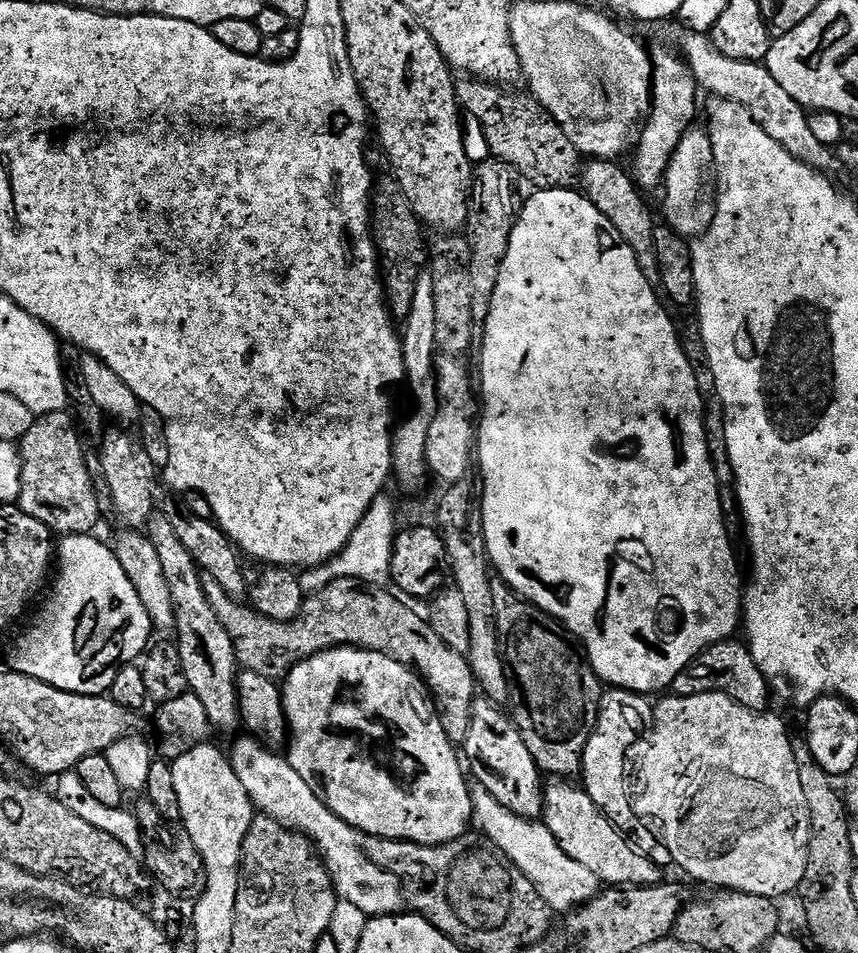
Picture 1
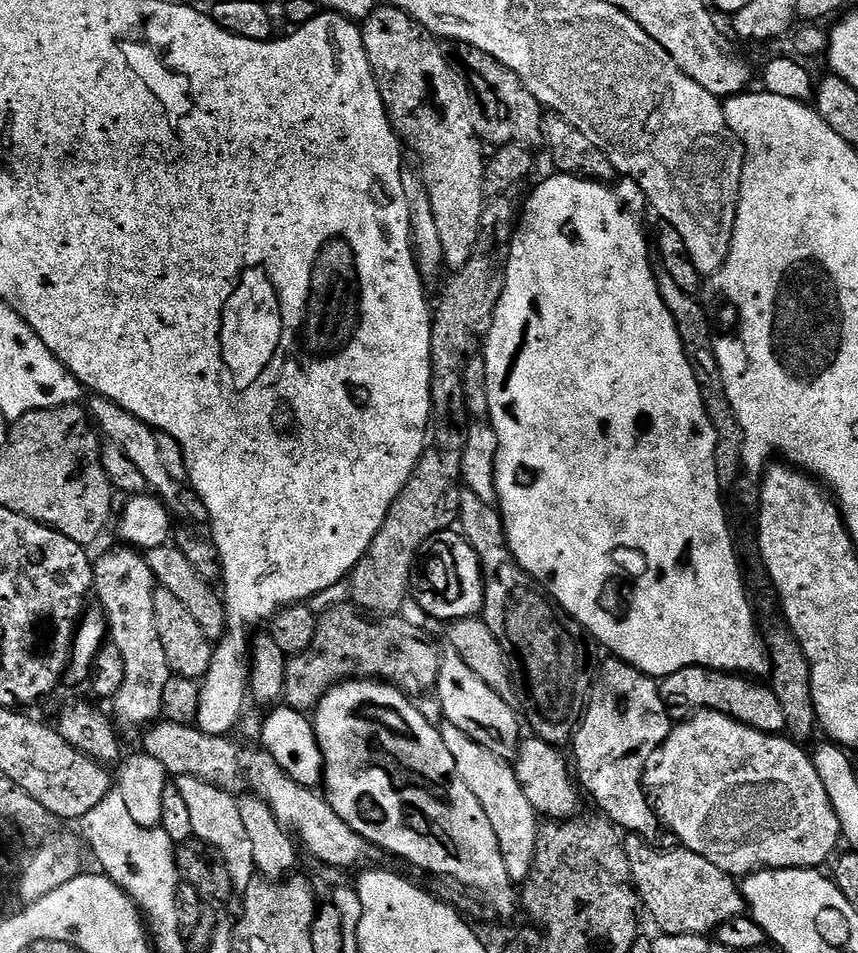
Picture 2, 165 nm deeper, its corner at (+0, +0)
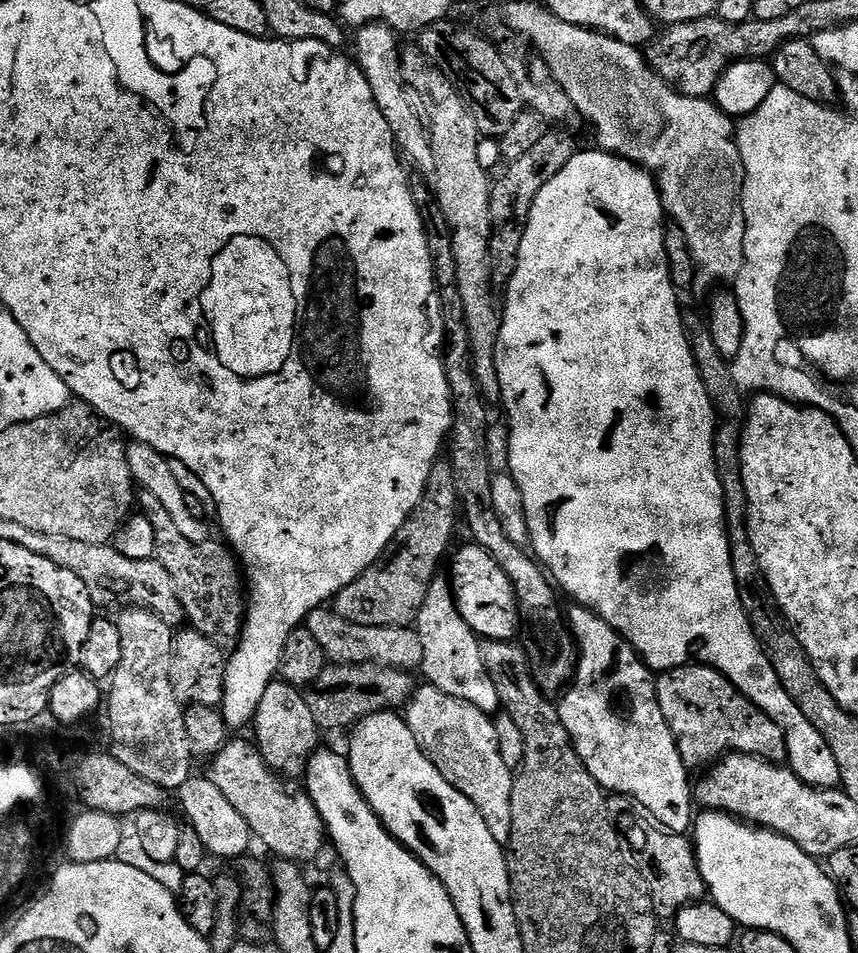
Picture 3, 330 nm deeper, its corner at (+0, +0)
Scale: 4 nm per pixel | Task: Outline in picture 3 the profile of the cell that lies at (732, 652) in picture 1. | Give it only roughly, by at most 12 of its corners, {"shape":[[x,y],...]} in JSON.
{"shape":[[718,669],[659,673],[688,769],[733,752],[787,761],[786,738]]}

